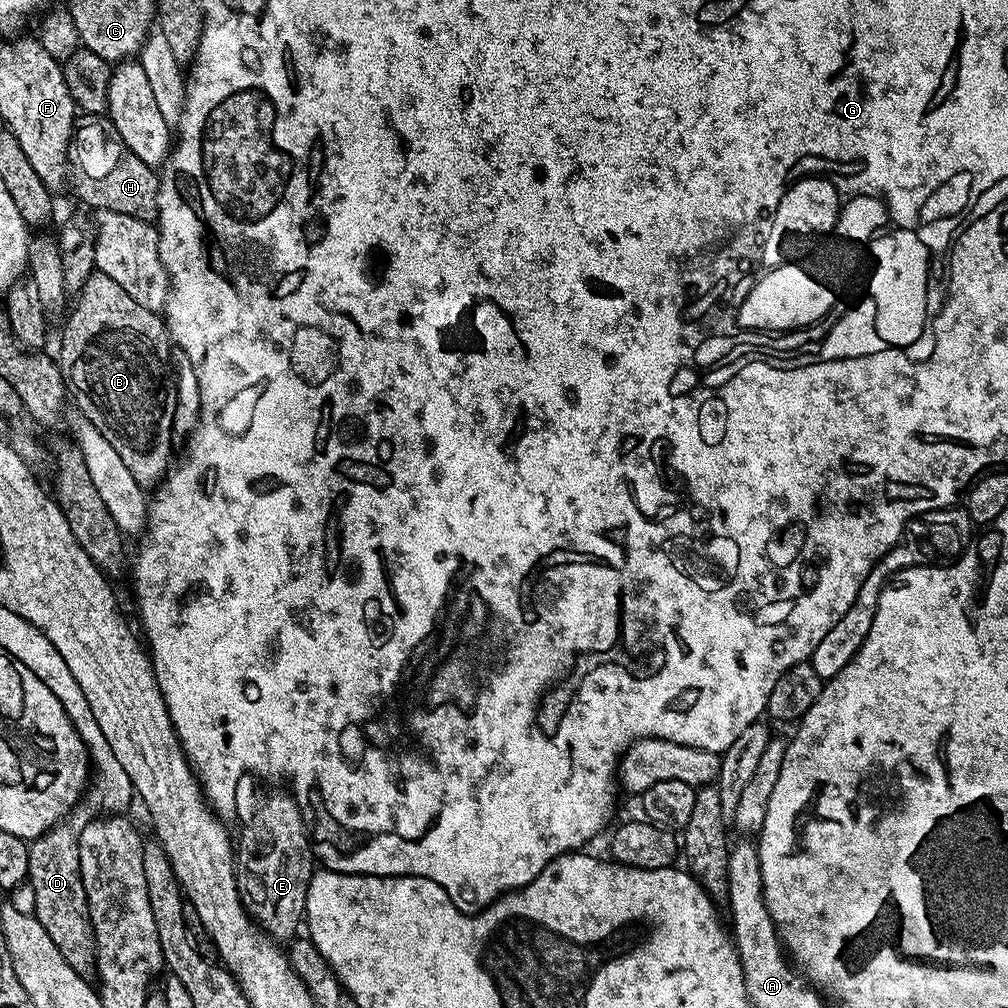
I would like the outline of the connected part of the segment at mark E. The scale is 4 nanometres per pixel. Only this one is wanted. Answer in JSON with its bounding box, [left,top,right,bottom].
[238,783,314,942]

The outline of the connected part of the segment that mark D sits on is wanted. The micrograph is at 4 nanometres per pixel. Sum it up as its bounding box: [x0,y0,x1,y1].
[27,822,96,977]

